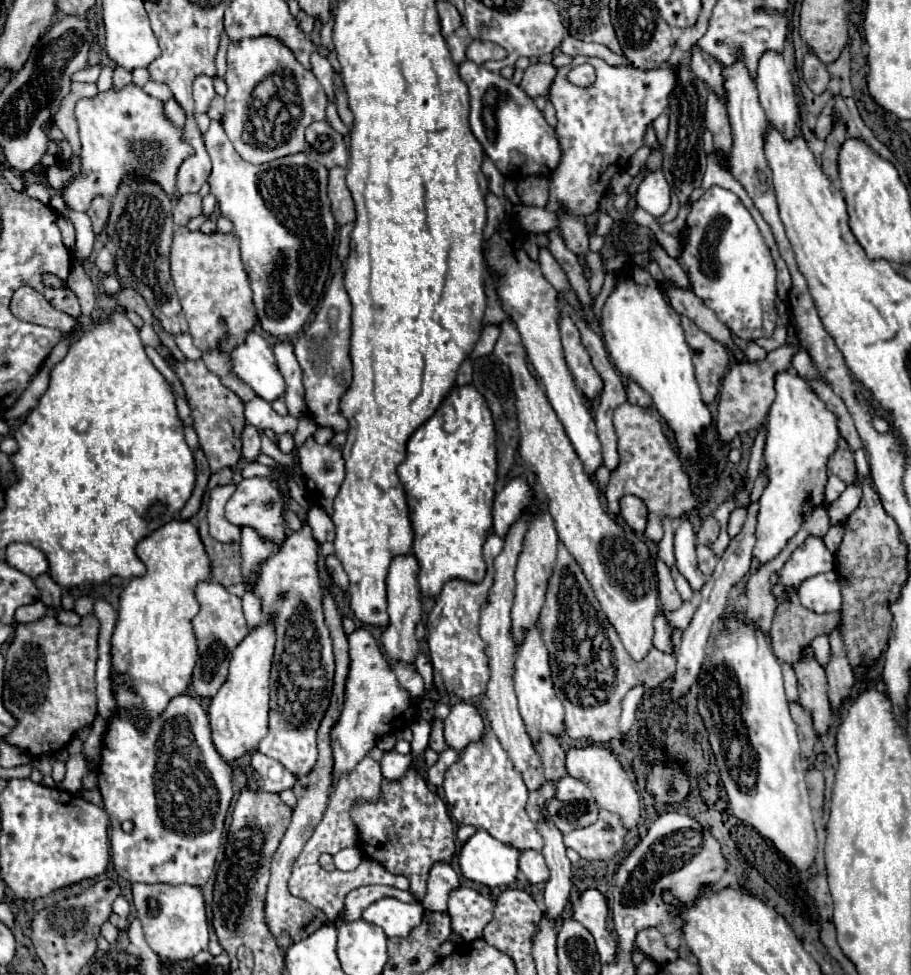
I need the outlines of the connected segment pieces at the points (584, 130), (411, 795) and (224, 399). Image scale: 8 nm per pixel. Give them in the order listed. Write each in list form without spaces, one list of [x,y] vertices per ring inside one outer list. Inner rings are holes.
[[[574,56],[572,58],[572,64],[570,66],[562,66],[562,68],[558,68],[558,72],[556,72],[556,78],[554,78],[554,82],[552,82],[552,88],[550,88],[550,102],[554,104],[554,110],[556,110],[556,116],[558,116],[558,124],[556,124],[556,136],[558,136],[558,142],[562,144],[562,160],[560,160],[560,164],[558,164],[558,168],[554,170],[554,174],[552,174],[552,184],[550,184],[550,200],[548,200],[548,204],[546,204],[546,208],[550,210],[550,212],[558,212],[558,208],[562,206],[562,208],[566,208],[566,210],[570,210],[572,214],[578,214],[578,216],[586,216],[586,214],[592,214],[592,212],[596,212],[596,208],[598,208],[598,200],[606,194],[606,190],[608,190],[608,184],[610,184],[610,178],[616,174],[616,172],[622,172],[622,170],[626,170],[626,164],[628,164],[628,158],[642,146],[642,138],[644,138],[644,132],[646,132],[646,126],[650,124],[650,122],[654,122],[666,108],[668,108],[668,94],[674,90],[674,84],[676,84],[676,76],[674,76],[674,70],[672,70],[672,66],[668,66],[668,68],[660,68],[660,70],[648,70],[648,72],[642,72],[642,70],[636,70],[636,68],[630,68],[630,66],[610,66],[610,64],[606,64],[602,58],[588,58],[588,56]],[[584,62],[588,62],[588,64],[592,64],[594,66],[594,70],[596,70],[596,82],[594,82],[594,86],[592,88],[576,88],[576,86],[572,86],[568,80],[566,80],[566,72],[568,72],[568,68],[570,66],[578,66],[578,64],[584,64]]]
[[[410,768],[398,782],[382,780],[380,800],[376,804],[354,804],[352,818],[360,830],[360,852],[382,862],[392,874],[406,876],[410,880],[410,892],[414,892],[418,900],[424,900],[426,896],[426,878],[430,866],[436,860],[444,860],[444,854],[448,854],[450,860],[456,852],[448,808],[442,798],[434,794],[428,784],[416,774],[414,768]]]
[[[160,344],[156,348],[156,352],[166,360],[166,364],[174,370],[174,374],[180,378],[180,382],[184,386],[186,400],[190,406],[190,416],[194,420],[192,428],[198,434],[198,442],[200,442],[202,452],[208,458],[210,470],[218,472],[224,466],[232,468],[240,458],[240,446],[242,446],[240,432],[246,424],[244,422],[244,404],[240,402],[240,398],[234,392],[230,392],[228,388],[222,386],[220,376],[212,374],[202,360],[196,360],[196,362],[194,360],[176,360],[164,344]]]

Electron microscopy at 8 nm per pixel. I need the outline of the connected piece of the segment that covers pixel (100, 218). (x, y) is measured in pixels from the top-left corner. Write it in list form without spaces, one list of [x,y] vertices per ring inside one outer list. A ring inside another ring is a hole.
[[[96,196],[92,202],[90,202],[90,208],[88,208],[88,216],[92,218],[92,226],[94,226],[94,232],[100,234],[106,220],[108,220],[108,214],[110,214],[110,204],[112,200],[106,198],[106,196]]]

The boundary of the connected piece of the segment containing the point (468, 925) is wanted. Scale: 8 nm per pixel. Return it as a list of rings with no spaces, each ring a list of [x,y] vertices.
[[[454,888],[448,896],[448,914],[452,918],[452,930],[466,942],[482,936],[484,926],[492,920],[494,902],[480,896],[472,888]]]

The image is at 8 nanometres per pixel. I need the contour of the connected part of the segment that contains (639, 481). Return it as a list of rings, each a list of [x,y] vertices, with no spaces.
[[[624,402],[614,412],[614,430],[618,436],[618,454],[620,464],[610,474],[610,482],[606,486],[608,510],[616,514],[618,498],[632,494],[638,496],[648,508],[648,524],[644,534],[646,538],[660,542],[662,540],[662,520],[666,517],[678,518],[692,512],[700,506],[700,500],[694,494],[694,486],[690,476],[684,472],[682,460],[676,450],[670,446],[664,430],[662,418],[654,406],[642,408],[630,402]]]

